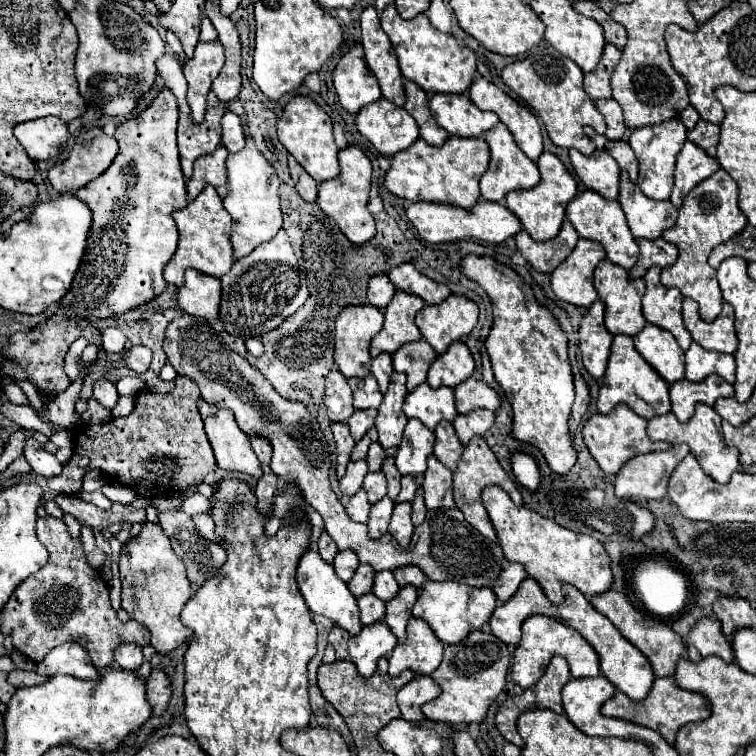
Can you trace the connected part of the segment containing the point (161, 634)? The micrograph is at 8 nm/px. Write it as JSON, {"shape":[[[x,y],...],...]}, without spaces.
{"shape":[[[145,522],[139,536],[129,538],[127,546],[129,546],[129,552],[121,554],[119,558],[123,610],[127,610],[131,618],[139,620],[149,628],[151,644],[159,654],[169,654],[193,636],[193,630],[183,626],[179,620],[183,606],[193,596],[193,588],[187,578],[185,564],[173,552],[171,542],[167,540],[159,524]]]}

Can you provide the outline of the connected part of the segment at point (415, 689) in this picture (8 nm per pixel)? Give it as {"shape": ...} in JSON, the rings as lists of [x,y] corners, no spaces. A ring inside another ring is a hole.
{"shape":[[[415,676],[409,684],[405,684],[397,692],[397,702],[401,708],[401,716],[407,722],[421,722],[425,720],[421,706],[429,700],[435,700],[441,694],[441,688],[433,682],[431,676]]]}

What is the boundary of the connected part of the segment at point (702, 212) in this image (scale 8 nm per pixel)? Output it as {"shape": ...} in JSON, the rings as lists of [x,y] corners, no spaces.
{"shape":[[[719,168],[713,176],[697,184],[685,200],[683,206],[679,208],[679,218],[675,228],[671,232],[663,234],[663,240],[675,244],[679,248],[679,258],[673,266],[663,268],[661,272],[661,284],[667,288],[679,288],[683,296],[693,298],[699,304],[699,314],[705,322],[711,322],[719,316],[719,310],[723,308],[723,296],[721,288],[715,278],[715,268],[707,264],[707,258],[711,250],[739,234],[747,226],[747,218],[737,206],[737,182],[723,170]]]}

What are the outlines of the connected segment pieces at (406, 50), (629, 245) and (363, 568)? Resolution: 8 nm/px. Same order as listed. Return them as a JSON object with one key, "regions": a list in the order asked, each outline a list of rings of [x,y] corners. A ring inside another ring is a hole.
{"regions":[[[[389,4],[381,14],[381,28],[393,44],[403,78],[419,84],[425,92],[463,94],[473,84],[477,72],[475,52],[467,46],[461,46],[451,34],[439,32],[425,14],[419,14],[413,20],[403,20],[395,4]]],[[[585,190],[583,194],[575,196],[569,204],[567,204],[567,220],[575,226],[577,234],[581,238],[587,238],[587,240],[593,240],[593,242],[599,242],[605,252],[607,252],[607,258],[611,262],[615,262],[617,266],[629,270],[633,268],[633,264],[637,262],[639,258],[639,248],[635,244],[635,238],[633,234],[629,232],[629,226],[625,222],[625,214],[621,210],[621,204],[617,200],[605,200],[601,198],[599,194],[595,194],[593,190]]],[[[361,564],[347,586],[349,586],[351,594],[355,598],[359,598],[373,590],[373,580],[375,580],[375,570],[371,570],[371,566],[367,566],[367,564]]]]}

